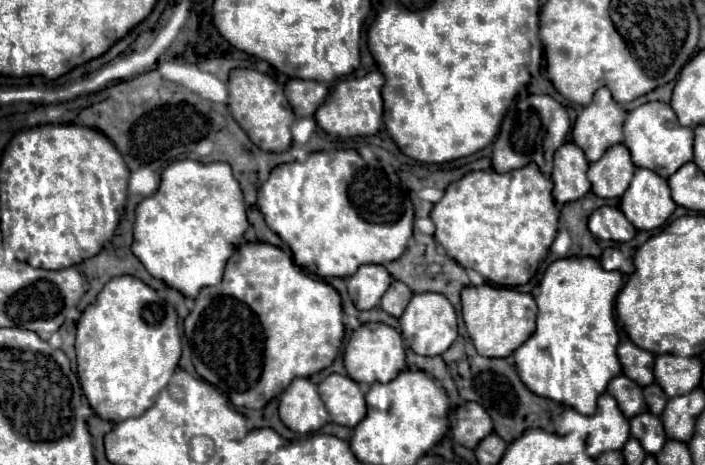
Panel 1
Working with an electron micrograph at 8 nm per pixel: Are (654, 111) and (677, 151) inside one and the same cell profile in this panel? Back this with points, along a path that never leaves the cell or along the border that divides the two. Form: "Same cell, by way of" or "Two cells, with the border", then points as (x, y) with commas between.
Same cell, by way of (660, 133), (682, 145)

